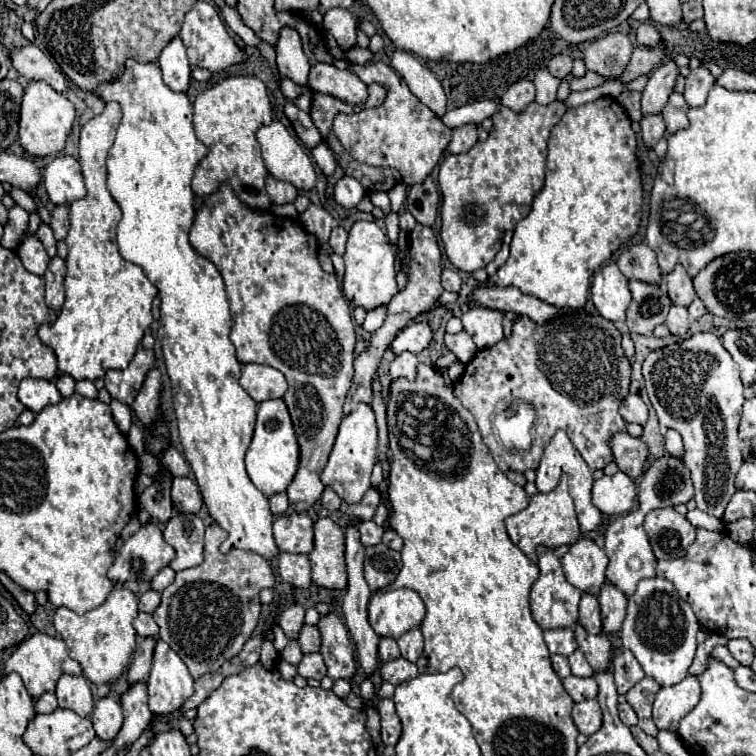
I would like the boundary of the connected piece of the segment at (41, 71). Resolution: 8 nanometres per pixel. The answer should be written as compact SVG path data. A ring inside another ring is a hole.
M26 45L20 49L12 49L12 67L24 75L26 79L42 79L50 87L54 87L58 93L64 93L68 89L66 77L56 65L54 57L46 51L42 51L36 45Z

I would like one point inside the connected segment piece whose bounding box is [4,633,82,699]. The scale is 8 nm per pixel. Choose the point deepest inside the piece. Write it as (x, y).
(40, 660)

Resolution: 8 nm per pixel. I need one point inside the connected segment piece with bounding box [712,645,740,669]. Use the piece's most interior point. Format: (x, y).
(720, 653)

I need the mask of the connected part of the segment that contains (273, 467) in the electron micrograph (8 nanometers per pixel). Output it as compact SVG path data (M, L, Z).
M268 399L258 405L258 417L256 417L256 431L250 443L250 449L246 453L246 471L252 479L252 483L270 497L272 493L286 491L292 477L298 469L298 443L296 433L292 429L292 421L288 417L288 409L282 399Z

